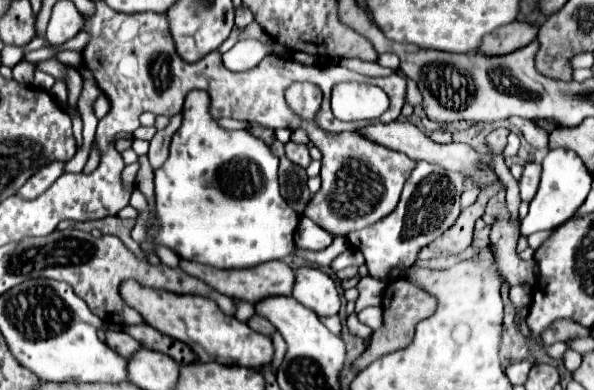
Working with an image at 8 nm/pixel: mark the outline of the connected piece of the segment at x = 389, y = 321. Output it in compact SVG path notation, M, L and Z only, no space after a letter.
M394 278L386 284L384 288L384 296L382 296L382 310L384 310L384 326L372 334L370 346L366 348L366 352L354 362L354 368L360 372L364 370L370 362L374 362L376 358L388 354L388 352L396 352L402 350L406 346L412 344L414 340L416 324L428 316L434 314L436 310L436 298L432 298L424 288L420 288L418 284L406 280L406 278Z

